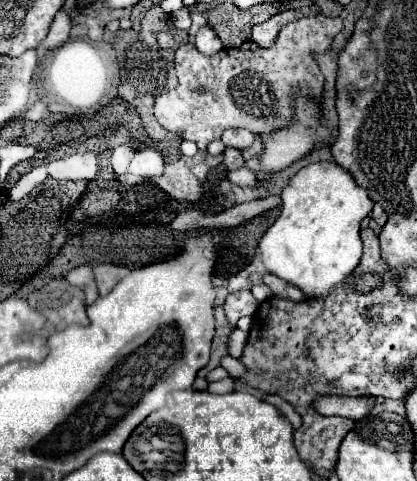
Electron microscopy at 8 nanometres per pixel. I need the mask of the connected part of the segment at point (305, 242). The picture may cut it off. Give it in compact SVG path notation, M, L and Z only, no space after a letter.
M320 161L302 167L282 191L282 213L262 237L258 249L268 273L300 287L306 297L328 295L360 263L360 223L374 201L336 163Z

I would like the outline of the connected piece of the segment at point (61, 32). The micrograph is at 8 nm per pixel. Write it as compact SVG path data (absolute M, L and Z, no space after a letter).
M62 9L62 11L56 13L56 17L54 17L54 21L52 21L52 25L50 25L50 33L48 33L48 37L44 39L42 45L44 45L46 49L60 47L60 45L64 45L64 43L68 41L68 33L70 33L70 17L68 17L68 13Z

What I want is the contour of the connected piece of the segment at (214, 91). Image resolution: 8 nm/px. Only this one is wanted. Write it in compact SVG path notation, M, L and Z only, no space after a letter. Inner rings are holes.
M318 15L318 17L306 17L306 19L298 19L292 21L288 25L282 27L276 43L270 49L258 47L254 41L246 41L244 45L240 45L238 49L222 49L216 55L200 55L200 51L196 49L194 43L186 43L180 45L176 49L176 75L178 75L178 87L174 91L168 91L166 95L160 95L156 99L154 105L154 115L158 119L158 123L172 131L178 133L182 139L194 141L198 145L198 149L206 149L210 141L220 139L224 129L230 127L244 127L248 131L252 131L254 135L260 133L270 133L276 131L284 125L288 125L294 117L292 113L292 93L300 91L310 93L322 93L324 87L324 75L318 69L318 63L314 61L314 53L324 53L326 49L330 49L332 39L340 33L342 29L342 19L340 17L326 17L326 15ZM196 87L204 87L204 93L198 93Z

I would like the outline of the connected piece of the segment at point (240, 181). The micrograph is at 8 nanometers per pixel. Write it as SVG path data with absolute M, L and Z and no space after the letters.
M240 167L240 169L234 169L234 171L228 171L228 179L240 187L254 187L258 185L258 177L246 169L246 167Z

